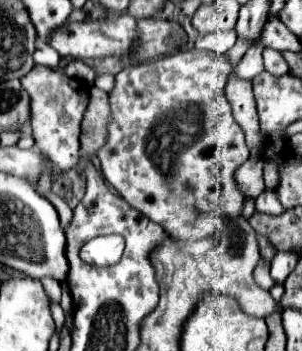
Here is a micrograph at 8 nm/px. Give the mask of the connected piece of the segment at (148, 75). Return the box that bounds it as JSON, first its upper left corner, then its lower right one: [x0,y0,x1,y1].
[97,51,281,317]

